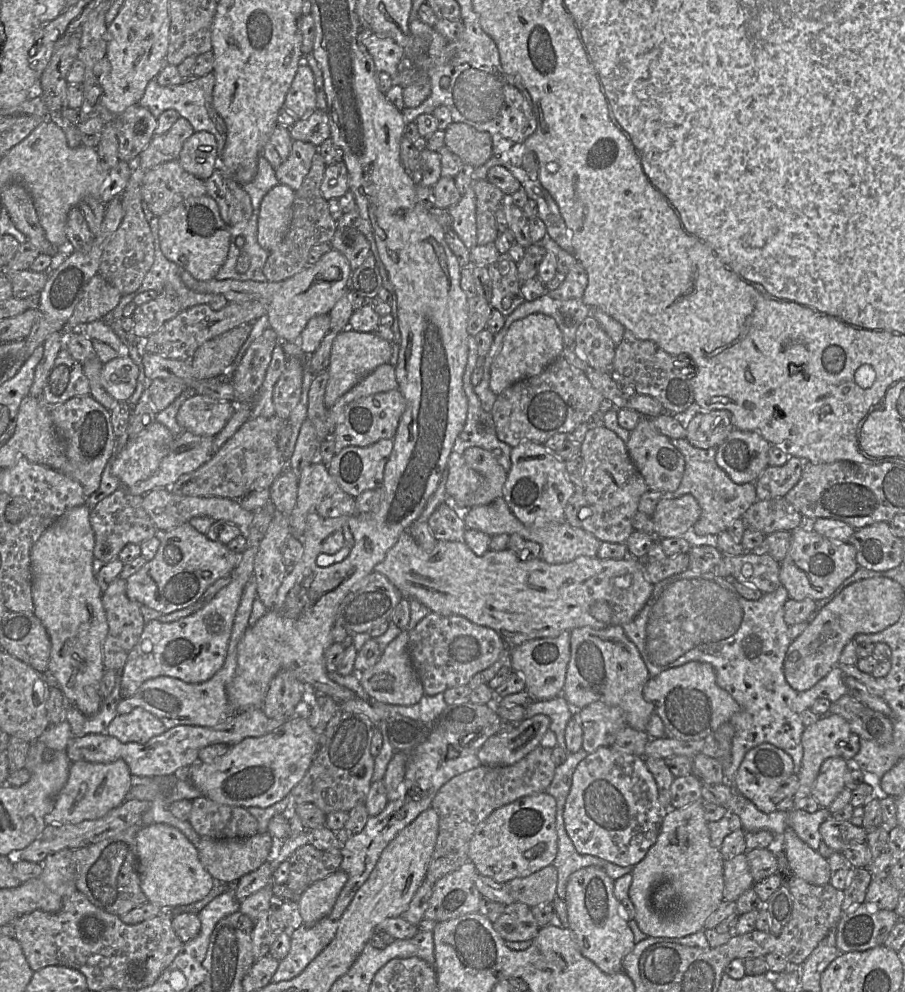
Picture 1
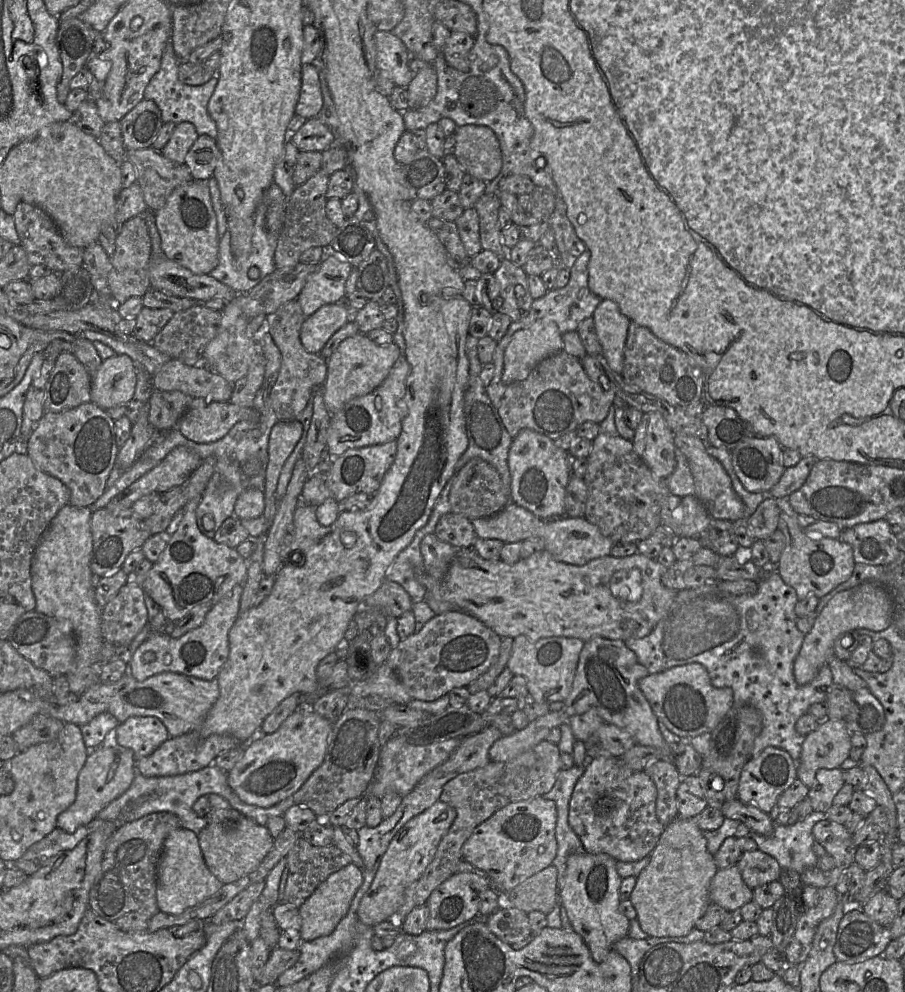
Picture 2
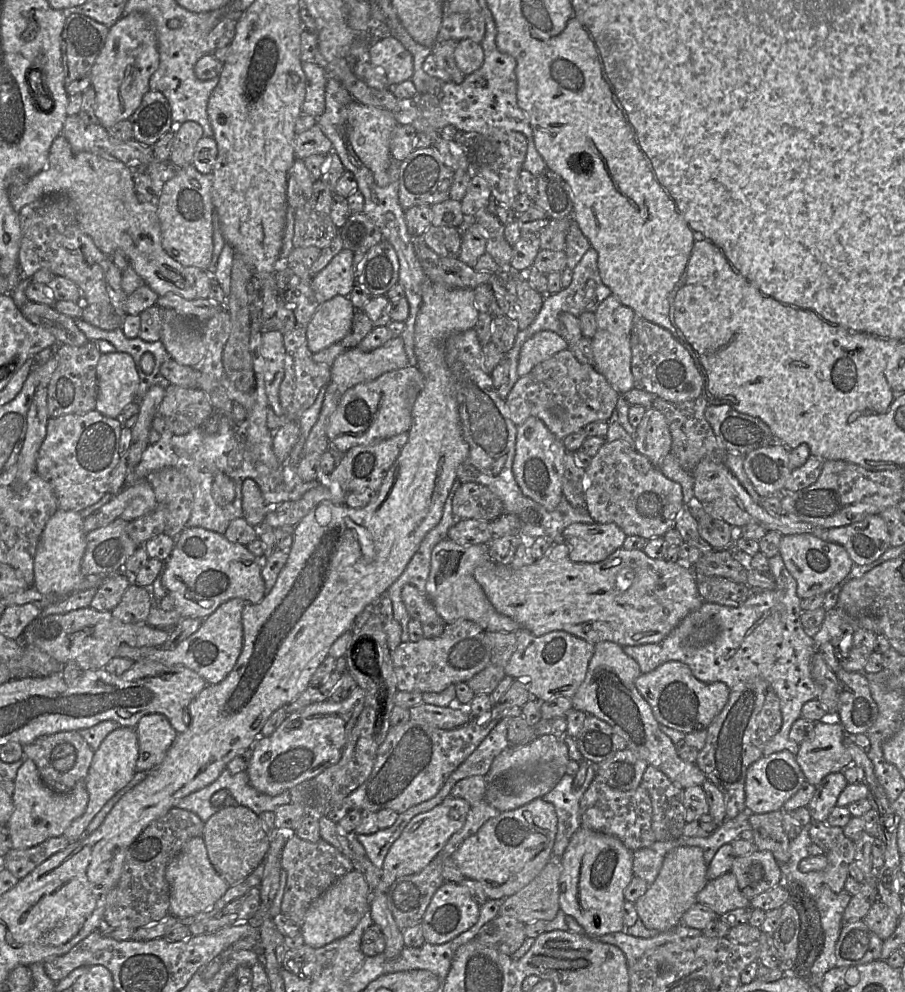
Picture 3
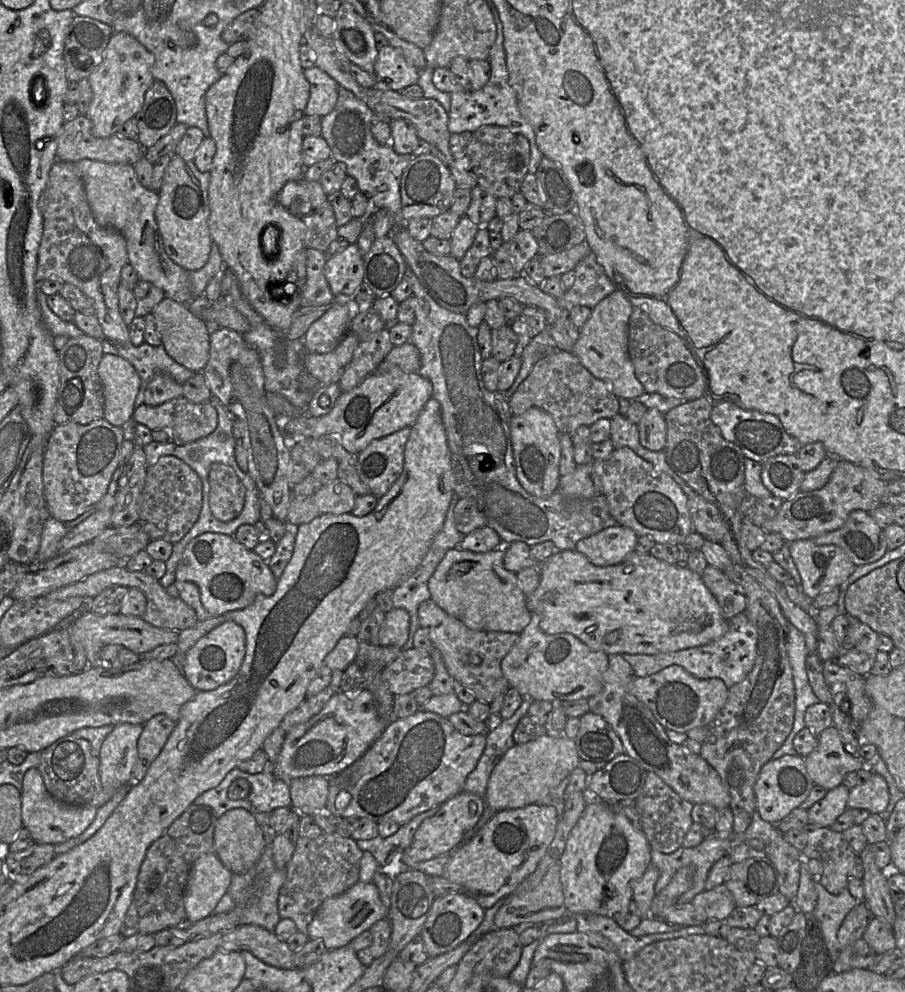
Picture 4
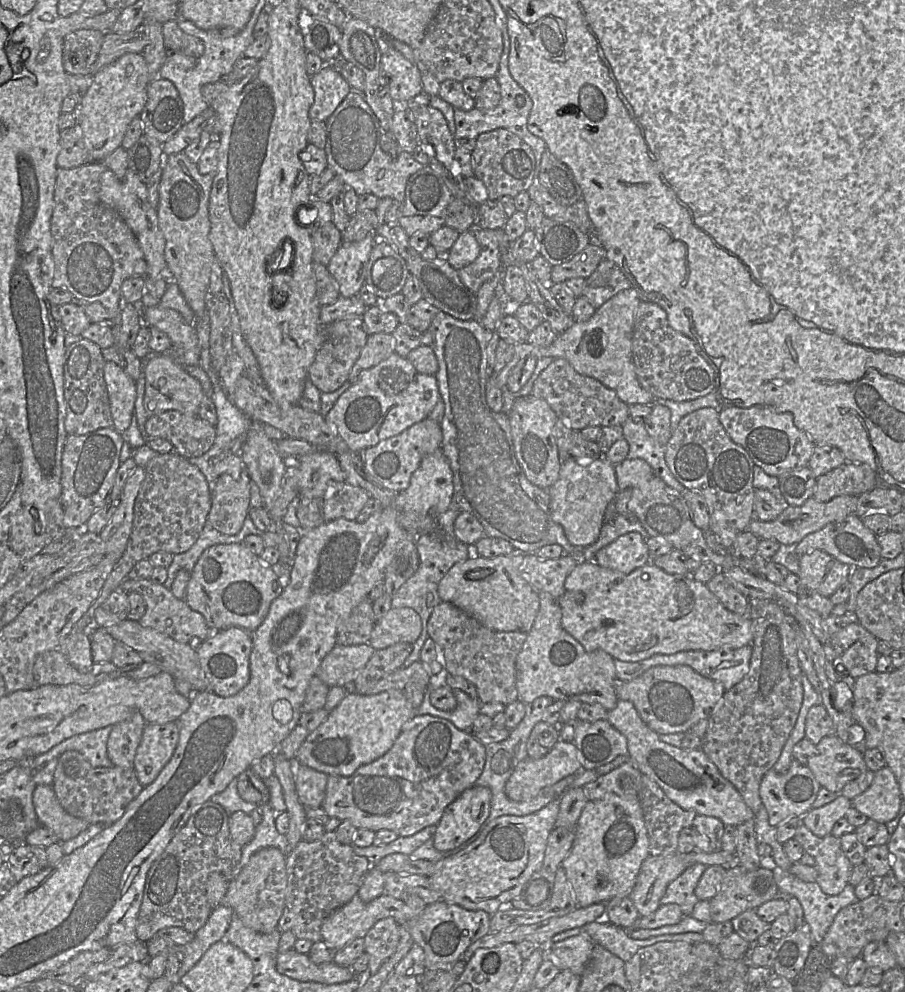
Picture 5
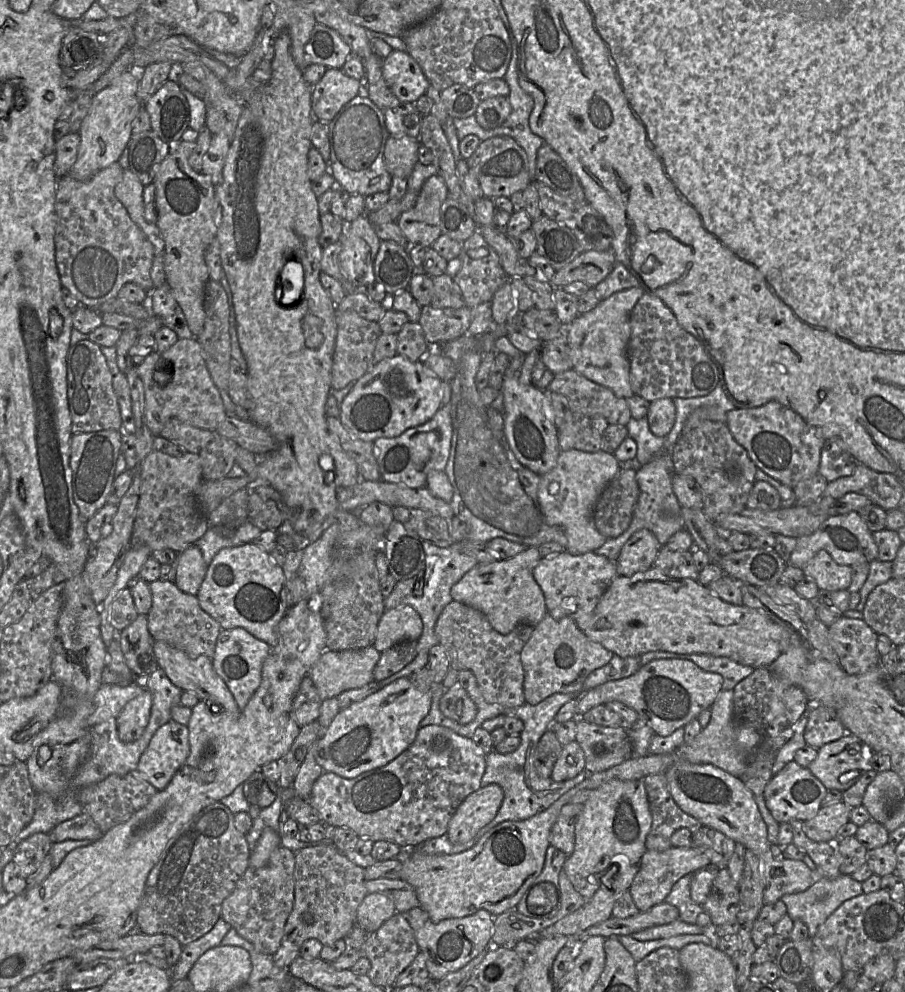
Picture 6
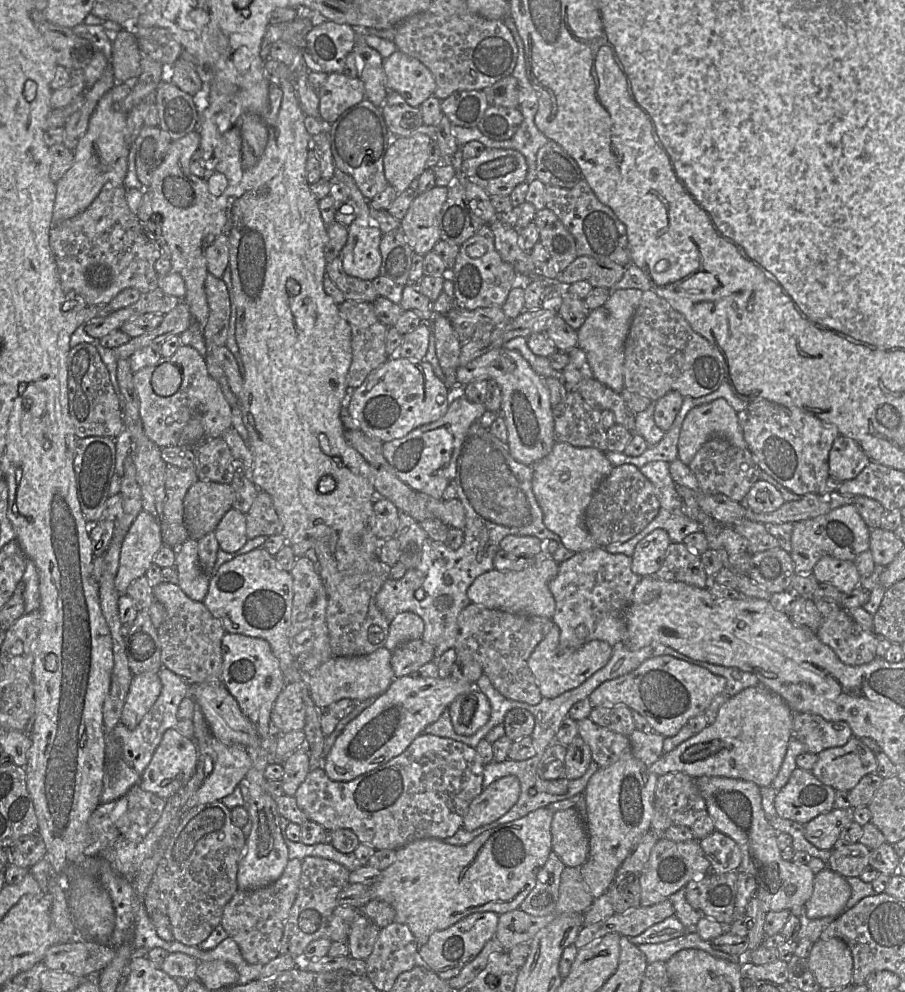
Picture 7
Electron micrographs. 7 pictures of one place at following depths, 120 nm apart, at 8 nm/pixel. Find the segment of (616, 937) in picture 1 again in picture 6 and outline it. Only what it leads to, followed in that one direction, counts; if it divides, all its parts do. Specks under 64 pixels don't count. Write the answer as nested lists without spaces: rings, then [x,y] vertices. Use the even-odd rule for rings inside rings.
[[[643,779],[611,780],[593,789],[583,804],[575,827],[575,848],[563,865],[570,882],[584,898],[590,899],[616,870],[620,858],[638,865],[646,852],[645,841],[652,816]]]

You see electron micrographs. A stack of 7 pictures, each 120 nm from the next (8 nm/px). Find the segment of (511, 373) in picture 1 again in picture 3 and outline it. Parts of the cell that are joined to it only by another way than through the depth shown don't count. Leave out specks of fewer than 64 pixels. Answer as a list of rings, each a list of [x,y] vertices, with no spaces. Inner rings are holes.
[[[540,331],[523,344],[517,366],[519,377],[523,377],[539,363],[556,353],[568,349],[567,341],[553,331]]]

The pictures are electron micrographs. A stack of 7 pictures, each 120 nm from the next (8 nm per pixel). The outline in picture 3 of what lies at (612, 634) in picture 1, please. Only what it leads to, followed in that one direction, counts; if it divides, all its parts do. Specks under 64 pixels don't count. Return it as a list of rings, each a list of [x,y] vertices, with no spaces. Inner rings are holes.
[[[604,641],[594,646],[585,679],[571,698],[572,709],[593,715],[611,725],[626,741],[629,750],[659,769],[680,788],[702,786],[707,780],[705,774],[696,763],[678,756],[675,744],[660,730],[651,706],[637,690],[635,680],[642,674],[638,663],[614,642]]]

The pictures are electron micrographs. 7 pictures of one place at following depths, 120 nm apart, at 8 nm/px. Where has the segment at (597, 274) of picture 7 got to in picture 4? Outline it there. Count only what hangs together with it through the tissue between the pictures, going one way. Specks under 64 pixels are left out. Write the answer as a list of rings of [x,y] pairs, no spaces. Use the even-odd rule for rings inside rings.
[[[584,241],[566,251],[539,256],[545,277],[560,277],[562,274],[573,271],[577,264],[591,251],[588,243]]]

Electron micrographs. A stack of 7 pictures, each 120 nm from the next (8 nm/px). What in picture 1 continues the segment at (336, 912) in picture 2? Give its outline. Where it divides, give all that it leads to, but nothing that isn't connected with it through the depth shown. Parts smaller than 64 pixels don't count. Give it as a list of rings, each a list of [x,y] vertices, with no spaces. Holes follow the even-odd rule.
[[[339,869],[314,882],[302,893],[298,905],[304,925],[313,926],[331,912],[347,880],[347,873]]]

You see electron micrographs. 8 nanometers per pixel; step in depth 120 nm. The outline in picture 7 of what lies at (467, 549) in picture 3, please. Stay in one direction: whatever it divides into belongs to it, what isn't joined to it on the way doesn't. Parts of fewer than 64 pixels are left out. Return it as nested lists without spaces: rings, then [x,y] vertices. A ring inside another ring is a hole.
[[[542,552],[535,556],[532,566],[521,571],[487,571],[478,576],[467,590],[472,604],[482,605],[492,610],[505,611],[517,615],[552,618],[555,600],[549,589],[549,583],[558,574],[559,564],[552,555]]]

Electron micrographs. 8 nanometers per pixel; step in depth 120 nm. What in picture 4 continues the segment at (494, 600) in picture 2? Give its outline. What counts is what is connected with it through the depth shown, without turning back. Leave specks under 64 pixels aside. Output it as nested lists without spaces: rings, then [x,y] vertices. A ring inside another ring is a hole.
[[[556,550],[547,560],[541,562],[539,569],[540,582],[537,589],[527,596],[527,607],[532,614],[540,616],[540,628],[548,635],[558,633],[570,633],[581,640],[589,648],[611,654],[645,654],[653,655],[658,653],[674,652],[687,648],[706,645],[723,636],[728,629],[728,621],[723,616],[716,599],[703,583],[701,576],[688,567],[679,567],[676,564],[669,564],[661,561],[650,553],[641,554],[636,550],[626,556],[620,564],[601,567],[591,563],[584,555],[576,550]]]

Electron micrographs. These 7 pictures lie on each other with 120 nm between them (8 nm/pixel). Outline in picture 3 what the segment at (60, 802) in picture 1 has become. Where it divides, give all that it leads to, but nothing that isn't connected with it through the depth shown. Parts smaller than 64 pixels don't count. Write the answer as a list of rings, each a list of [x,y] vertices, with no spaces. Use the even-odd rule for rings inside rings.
[[[120,726],[113,730],[102,741],[98,749],[94,751],[94,756],[85,780],[85,787],[89,794],[87,808],[84,814],[75,819],[63,834],[71,843],[80,840],[86,834],[88,825],[105,803],[131,781],[137,772],[136,762],[138,755],[138,738],[133,727]]]

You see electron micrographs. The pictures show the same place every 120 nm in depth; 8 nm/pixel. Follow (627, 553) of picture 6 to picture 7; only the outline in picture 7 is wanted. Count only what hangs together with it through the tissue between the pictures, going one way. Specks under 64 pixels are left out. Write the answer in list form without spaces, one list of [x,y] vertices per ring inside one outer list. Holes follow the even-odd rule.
[[[663,529],[649,533],[634,549],[631,557],[632,572],[640,577],[655,576],[664,561],[670,543],[668,533]]]

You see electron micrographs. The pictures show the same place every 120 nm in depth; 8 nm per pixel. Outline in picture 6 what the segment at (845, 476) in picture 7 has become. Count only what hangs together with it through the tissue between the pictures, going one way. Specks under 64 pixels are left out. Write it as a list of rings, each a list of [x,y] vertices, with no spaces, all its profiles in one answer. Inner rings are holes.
[[[826,440],[820,455],[818,474],[828,482],[840,477],[850,476],[857,461],[840,440]]]

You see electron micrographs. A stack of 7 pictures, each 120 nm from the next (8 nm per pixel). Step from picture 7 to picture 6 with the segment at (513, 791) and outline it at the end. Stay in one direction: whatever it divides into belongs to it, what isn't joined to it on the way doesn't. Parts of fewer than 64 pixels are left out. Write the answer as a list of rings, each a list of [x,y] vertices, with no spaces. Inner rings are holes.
[[[497,784],[482,786],[471,793],[456,809],[447,830],[453,844],[464,844],[471,840],[480,829],[496,816],[504,793]]]

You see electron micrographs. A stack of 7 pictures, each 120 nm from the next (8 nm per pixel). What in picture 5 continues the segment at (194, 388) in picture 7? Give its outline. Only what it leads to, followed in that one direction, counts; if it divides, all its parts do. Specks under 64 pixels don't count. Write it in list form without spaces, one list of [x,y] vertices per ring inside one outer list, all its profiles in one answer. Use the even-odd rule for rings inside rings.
[[[168,352],[149,356],[142,362],[145,376],[143,405],[148,417],[167,410],[176,410],[189,416],[198,416],[198,409],[205,393],[200,382],[190,376],[182,365]]]

